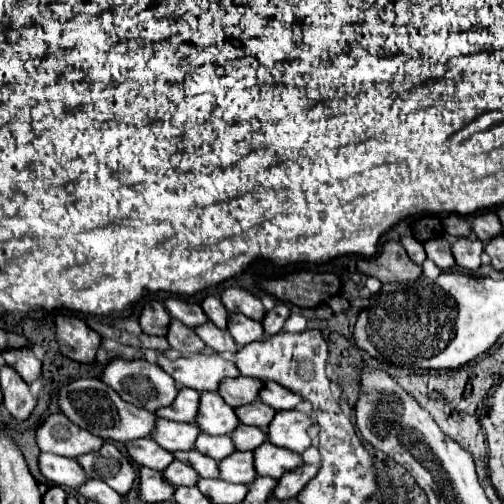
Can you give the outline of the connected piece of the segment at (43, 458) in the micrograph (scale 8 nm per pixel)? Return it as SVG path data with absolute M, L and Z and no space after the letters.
M40 454L40 472L44 474L48 482L70 488L70 490L80 488L80 484L88 480L78 460L56 456L56 454Z

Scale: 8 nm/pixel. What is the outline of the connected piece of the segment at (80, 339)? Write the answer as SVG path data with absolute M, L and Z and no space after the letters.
M74 316L56 318L56 340L64 356L82 364L94 362L96 352L102 346L102 336Z

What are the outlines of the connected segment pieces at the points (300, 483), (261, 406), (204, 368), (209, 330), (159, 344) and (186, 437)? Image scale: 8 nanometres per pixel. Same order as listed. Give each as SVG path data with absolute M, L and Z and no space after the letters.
M304 464L288 474L284 474L280 480L278 480L278 486L274 490L274 496L278 500L288 500L288 498L294 498L302 492L302 488L306 486L306 482L310 478L316 476L316 472L320 470L320 464Z
M256 400L256 402L248 404L248 406L236 408L236 414L238 414L242 424L250 424L250 426L258 426L258 428L268 428L268 424L272 422L272 416L276 412L272 408L268 408L268 404L264 404L262 400Z
M194 354L192 358L178 358L178 360L168 360L160 356L158 364L178 382L178 386L186 386L198 392L218 392L220 382L224 378L240 376L236 364L224 360L218 354L214 356Z
M206 322L206 324L198 326L196 334L206 342L206 346L210 346L212 350L216 350L218 354L224 354L224 352L236 354L236 350L238 350L238 346L232 340L230 332L224 332L224 330L216 328L212 322Z
M146 334L140 336L140 344L142 344L142 348L154 348L154 350L160 350L160 352L164 352L164 350L170 348L170 344L168 344L166 338L160 338L160 336L146 336Z
M158 418L154 440L168 452L180 452L180 450L188 452L194 448L198 434L200 428L196 428L196 424L180 424L180 422Z

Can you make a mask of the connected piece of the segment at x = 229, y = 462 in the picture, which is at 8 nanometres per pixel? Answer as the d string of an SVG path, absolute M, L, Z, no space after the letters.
M236 450L228 458L220 460L218 466L220 466L220 478L226 482L252 484L252 478L256 478L256 468L252 468L252 452Z

